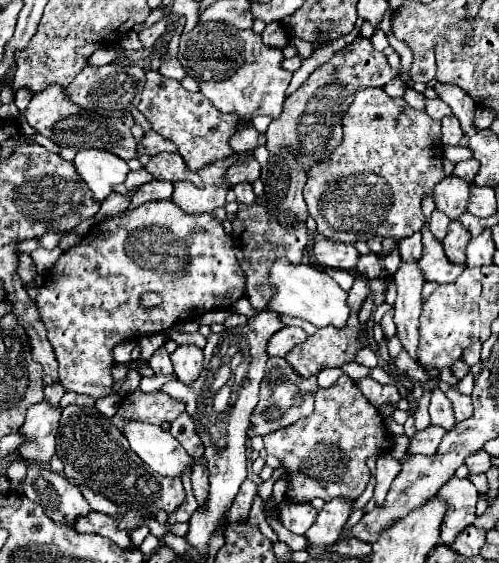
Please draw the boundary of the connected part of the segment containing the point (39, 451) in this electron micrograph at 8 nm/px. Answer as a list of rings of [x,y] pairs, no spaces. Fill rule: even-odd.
[[[47,399],[33,405],[27,411],[21,435],[27,437],[27,443],[19,447],[17,457],[29,463],[49,463],[55,453],[55,433],[59,427],[61,407],[49,405]]]

